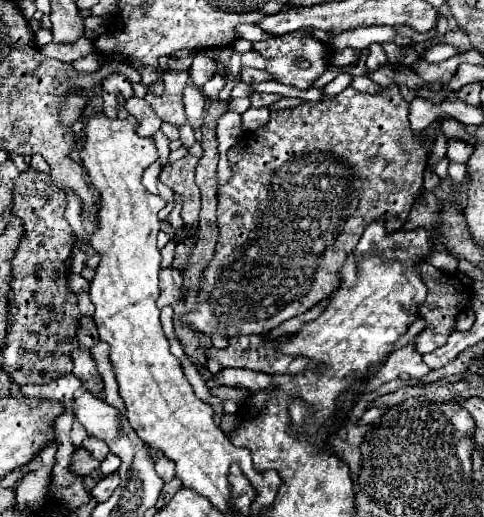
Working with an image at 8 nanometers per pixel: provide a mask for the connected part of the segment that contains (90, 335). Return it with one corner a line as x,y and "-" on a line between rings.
81,316
79,320
79,344
81,348
93,348
97,344
97,326
93,324
93,320
89,316

